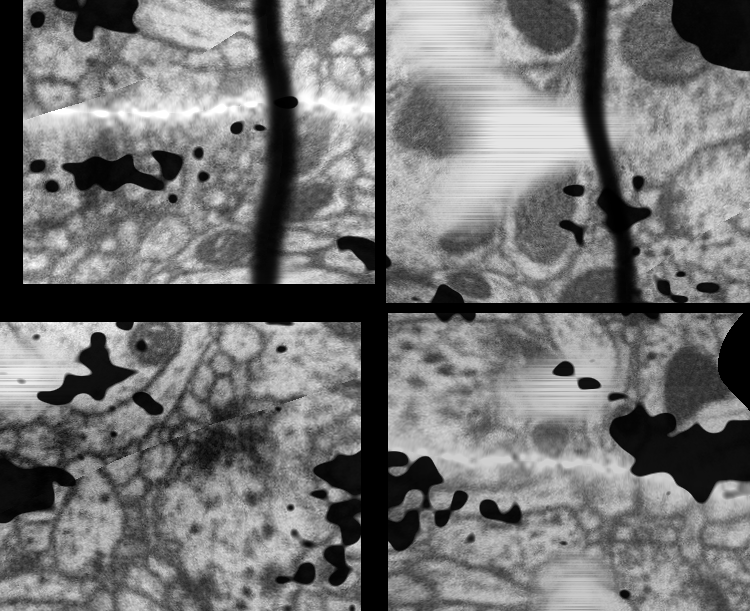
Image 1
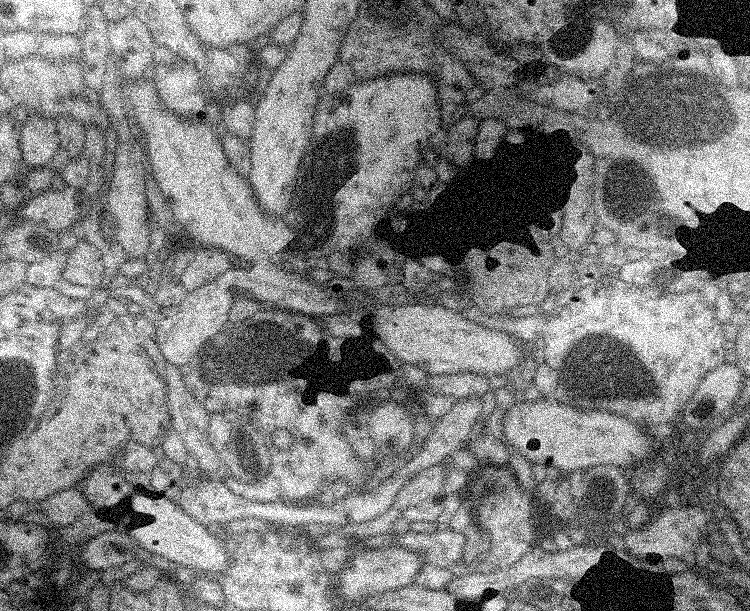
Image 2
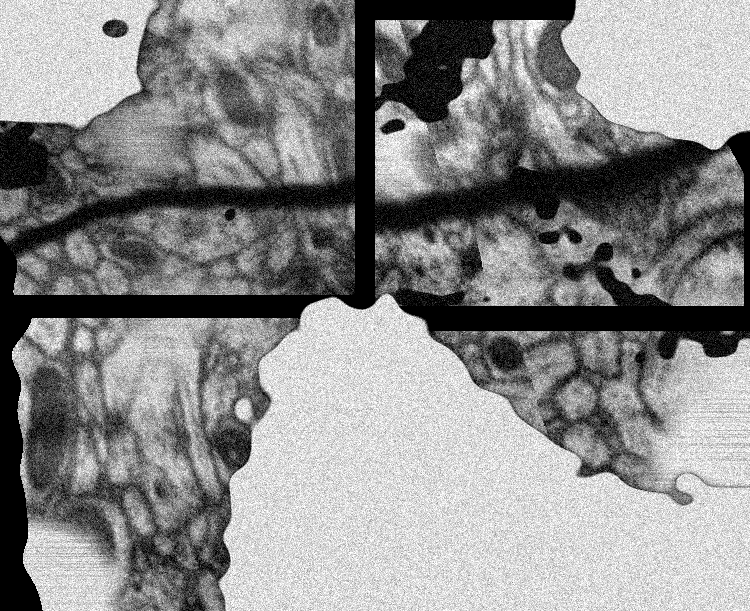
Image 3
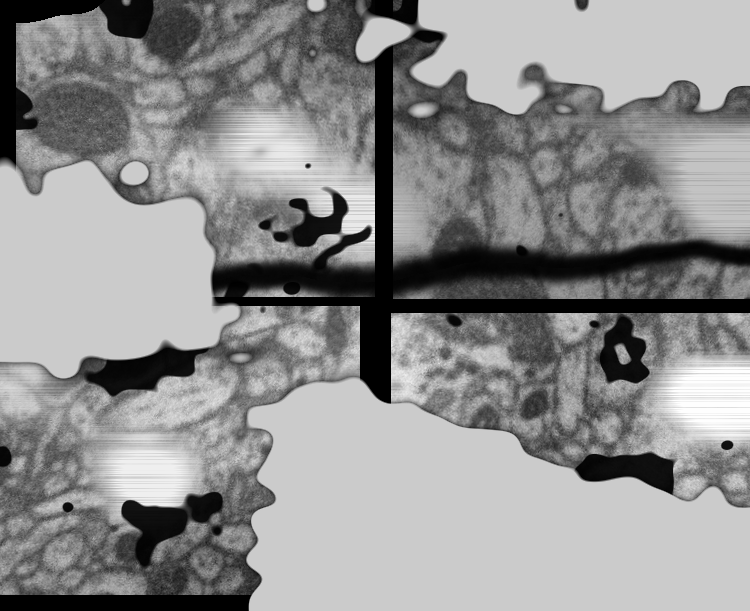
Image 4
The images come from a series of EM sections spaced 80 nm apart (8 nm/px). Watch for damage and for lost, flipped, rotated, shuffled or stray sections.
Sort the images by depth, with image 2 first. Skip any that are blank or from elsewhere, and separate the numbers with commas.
2, 4, 3, 1

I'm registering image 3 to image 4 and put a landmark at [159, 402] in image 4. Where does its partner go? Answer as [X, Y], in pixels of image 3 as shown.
[209, 155]

